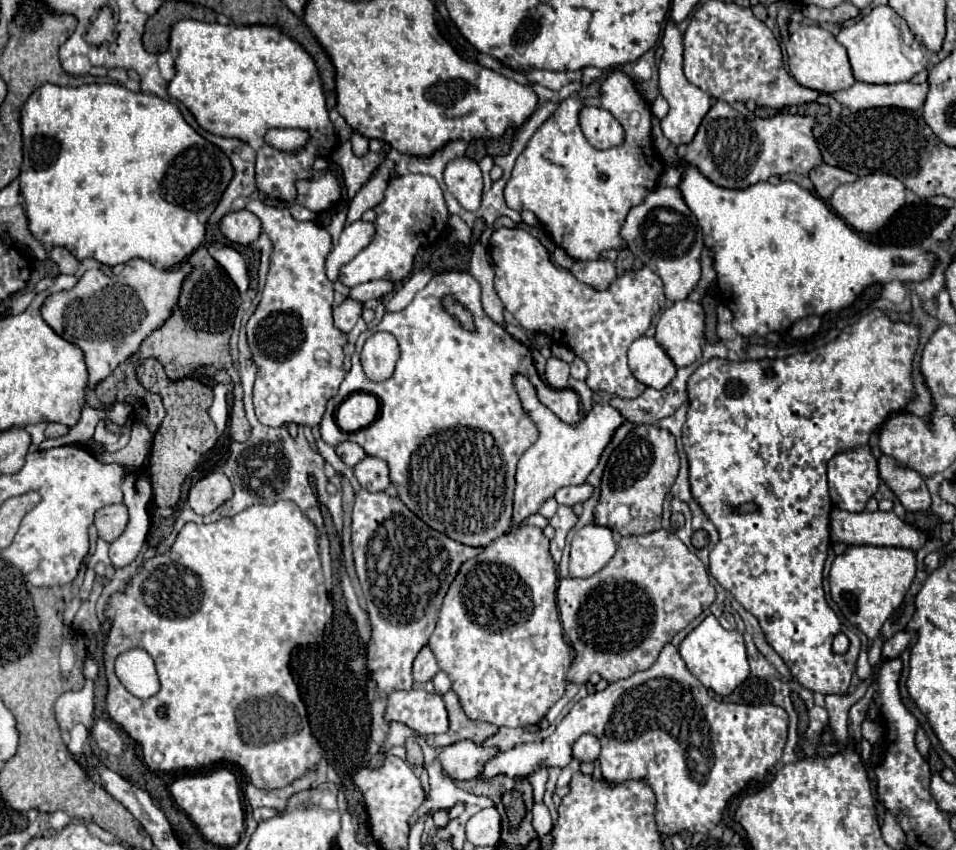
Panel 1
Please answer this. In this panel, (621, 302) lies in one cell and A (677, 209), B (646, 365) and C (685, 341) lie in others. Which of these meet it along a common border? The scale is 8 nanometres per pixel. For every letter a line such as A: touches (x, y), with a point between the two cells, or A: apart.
A: touches (660, 280)
B: touches (628, 363)
C: touches (660, 313)

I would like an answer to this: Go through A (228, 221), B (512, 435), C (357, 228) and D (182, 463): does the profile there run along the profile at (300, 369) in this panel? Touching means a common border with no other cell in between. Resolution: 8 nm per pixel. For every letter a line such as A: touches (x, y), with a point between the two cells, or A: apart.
A: touches (255, 215)
B: touches (331, 398)
C: touches (325, 268)
D: apart

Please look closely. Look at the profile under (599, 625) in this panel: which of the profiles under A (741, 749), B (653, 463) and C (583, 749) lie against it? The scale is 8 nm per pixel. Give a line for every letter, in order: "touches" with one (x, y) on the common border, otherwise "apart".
A: touches (641, 670)
B: touches (639, 534)
C: apart

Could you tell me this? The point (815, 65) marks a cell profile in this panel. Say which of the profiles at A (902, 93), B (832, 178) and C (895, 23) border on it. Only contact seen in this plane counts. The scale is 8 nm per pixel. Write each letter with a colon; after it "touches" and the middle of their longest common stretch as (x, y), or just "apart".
A: touches (843, 88)
B: apart
C: touches (847, 57)

